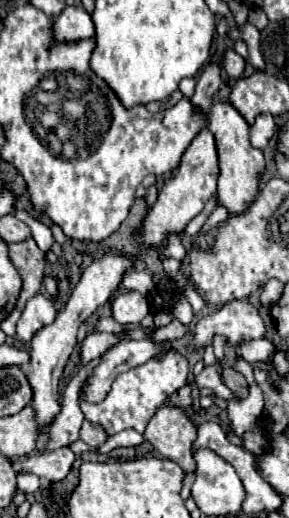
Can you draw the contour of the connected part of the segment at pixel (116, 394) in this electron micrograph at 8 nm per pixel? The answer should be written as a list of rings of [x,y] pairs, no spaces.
[[[166,350],[158,358],[148,360],[146,364],[136,366],[124,374],[118,374],[110,392],[102,402],[90,402],[80,396],[80,410],[84,412],[86,420],[92,422],[94,426],[100,426],[106,432],[106,436],[114,436],[128,428],[134,428],[136,432],[144,434],[148,420],[166,402],[168,396],[186,386],[186,378],[188,378],[188,360],[176,350]]]

